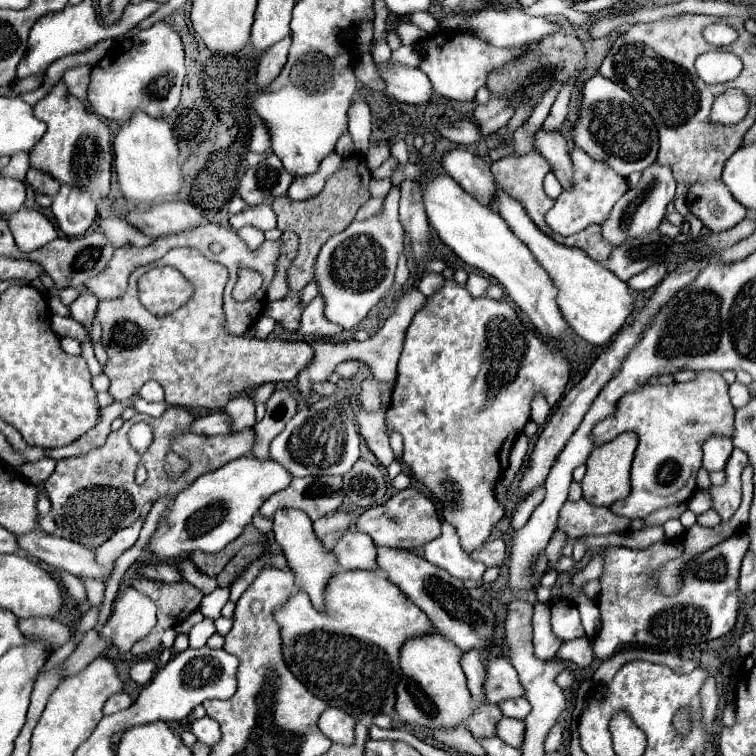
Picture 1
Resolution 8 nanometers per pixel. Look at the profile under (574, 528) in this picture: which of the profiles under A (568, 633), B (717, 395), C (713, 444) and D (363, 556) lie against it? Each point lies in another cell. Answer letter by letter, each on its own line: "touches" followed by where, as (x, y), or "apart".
A: apart
B: touches (618, 515)
C: apart
D: apart

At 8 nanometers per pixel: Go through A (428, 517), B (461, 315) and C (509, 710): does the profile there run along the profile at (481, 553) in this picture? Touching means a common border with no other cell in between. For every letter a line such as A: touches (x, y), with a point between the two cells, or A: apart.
A: apart
B: touches (478, 547)
C: apart

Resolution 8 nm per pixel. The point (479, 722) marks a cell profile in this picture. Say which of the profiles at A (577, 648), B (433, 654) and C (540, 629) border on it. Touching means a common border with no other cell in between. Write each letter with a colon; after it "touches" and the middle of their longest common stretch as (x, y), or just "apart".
A: apart
B: touches (470, 716)
C: apart

